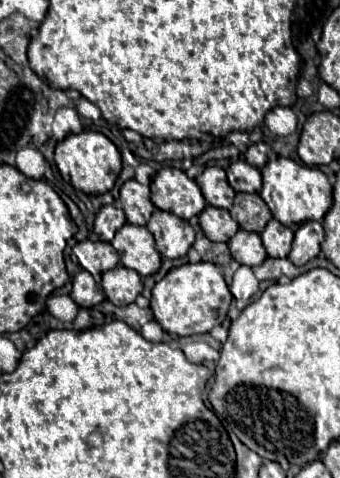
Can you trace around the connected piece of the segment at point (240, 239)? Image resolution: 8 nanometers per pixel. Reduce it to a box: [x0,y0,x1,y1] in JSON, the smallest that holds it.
[229,230,267,266]

